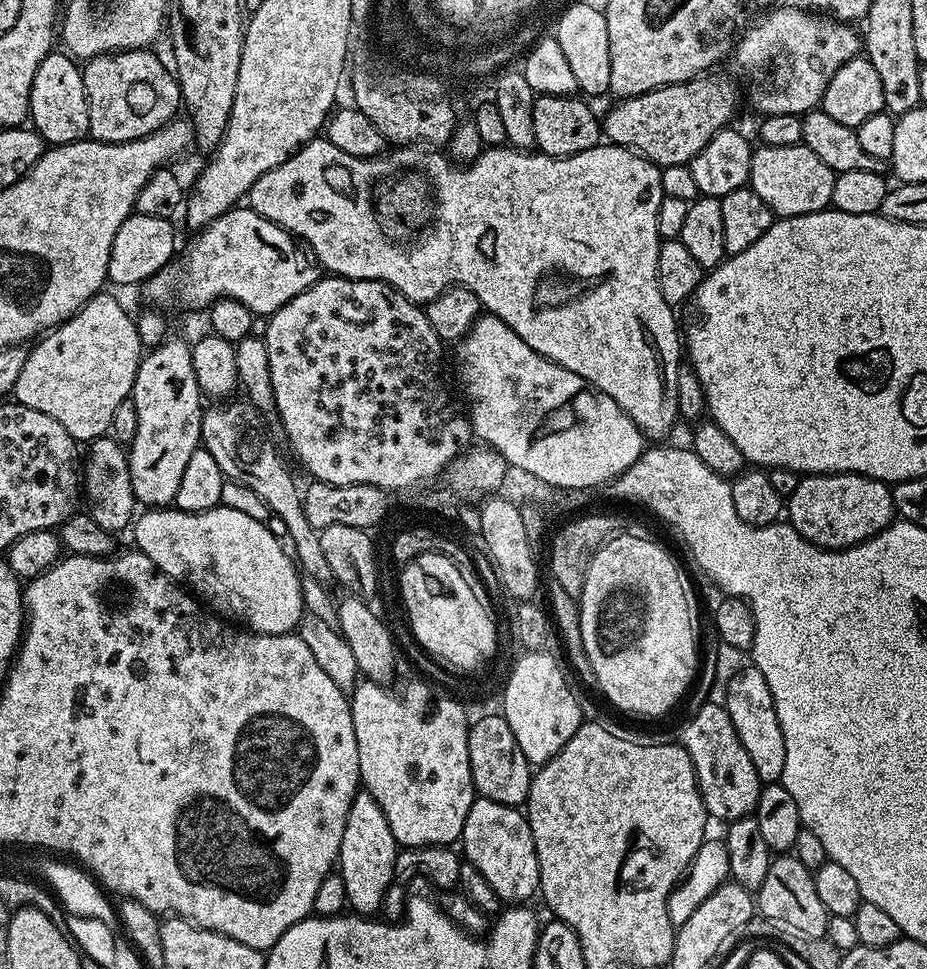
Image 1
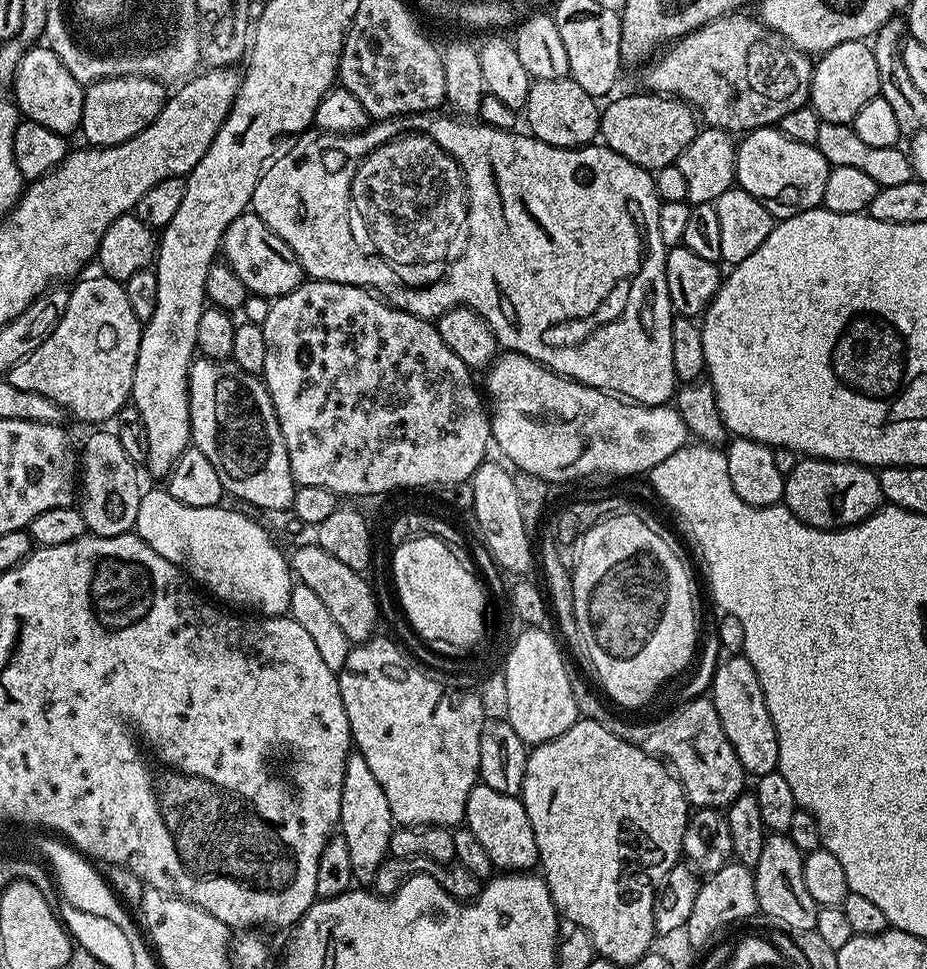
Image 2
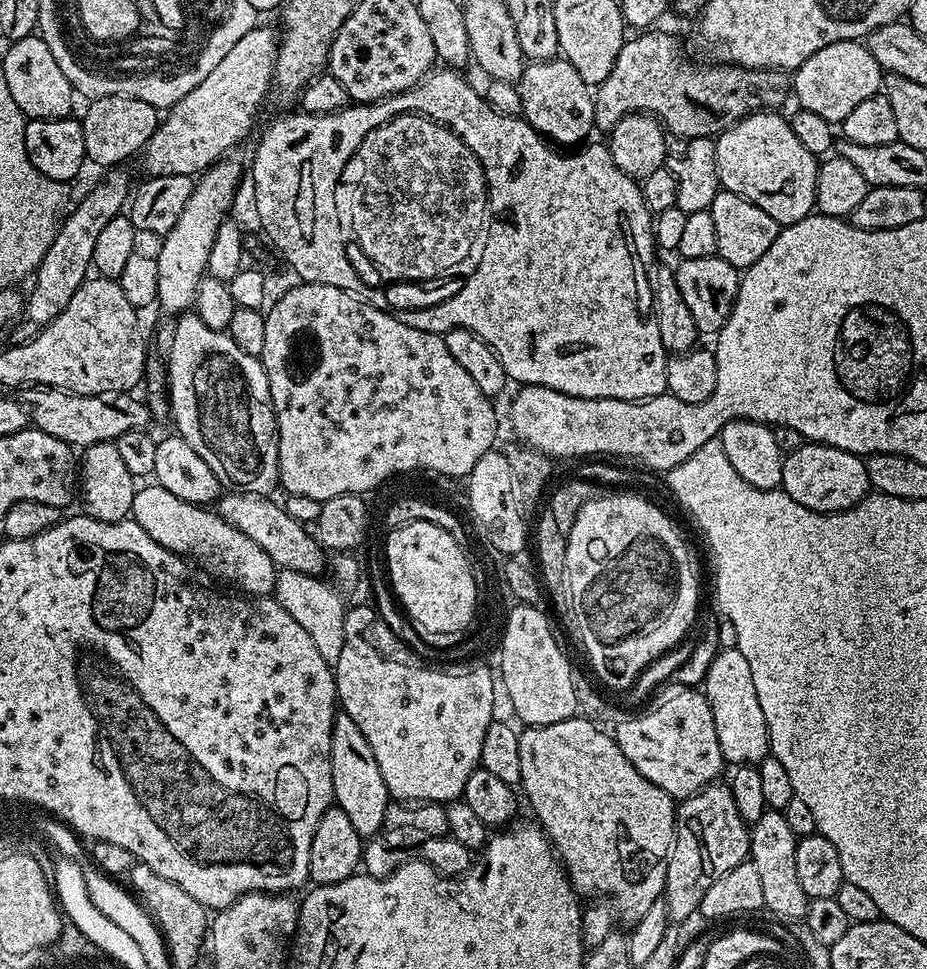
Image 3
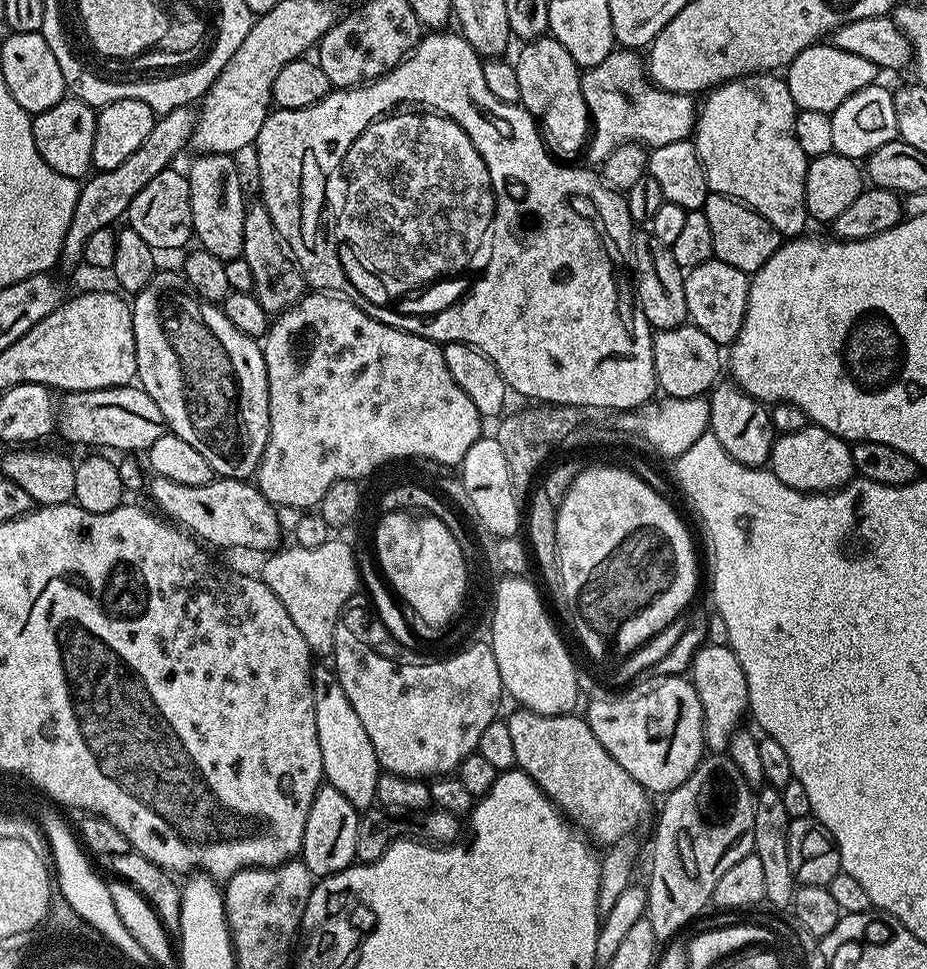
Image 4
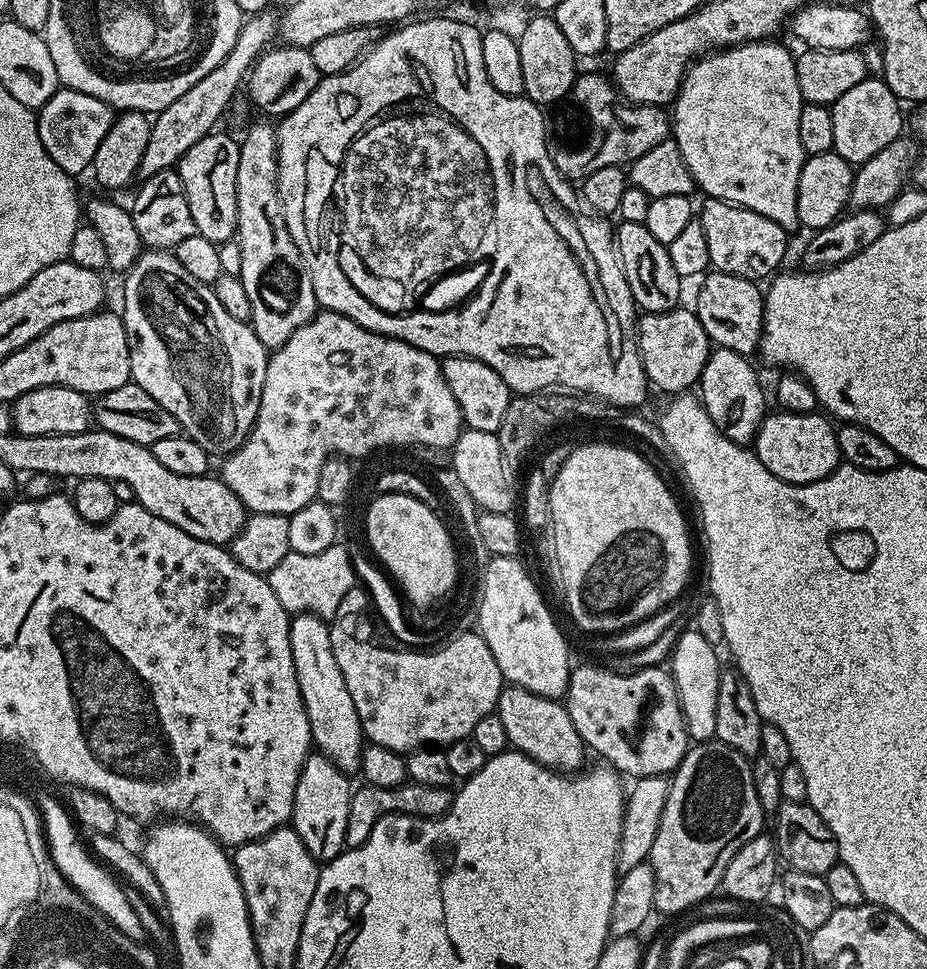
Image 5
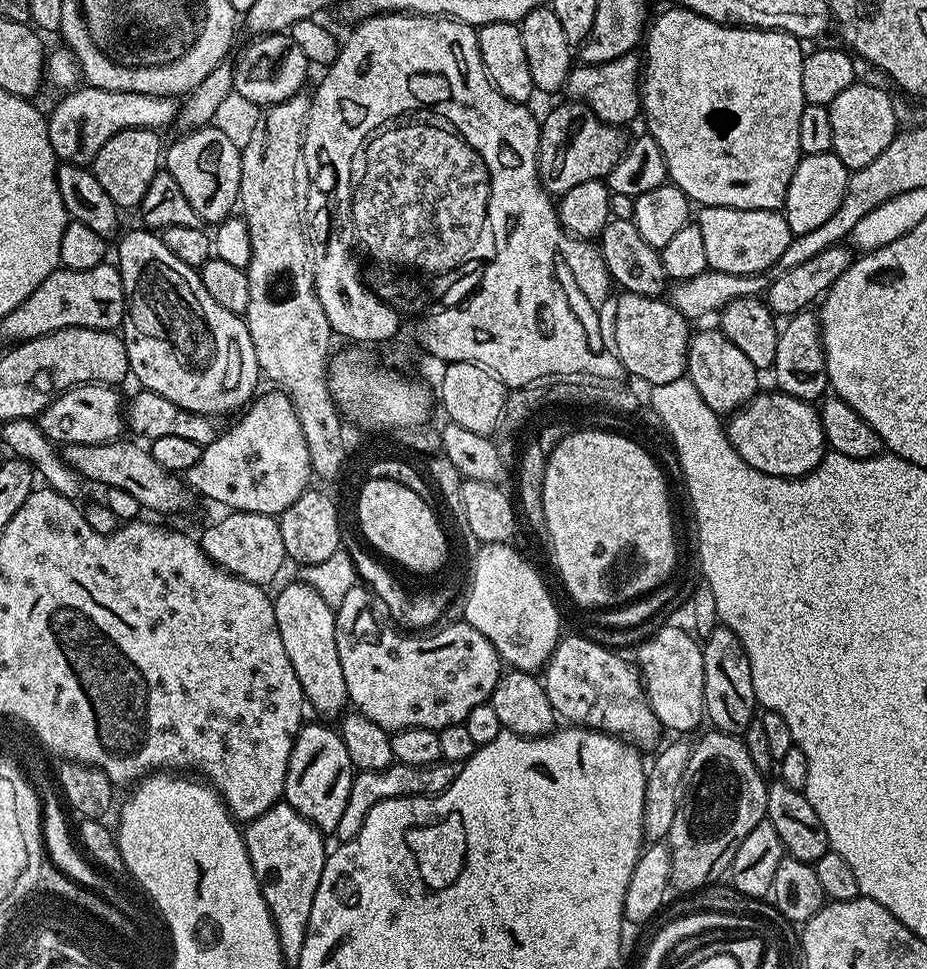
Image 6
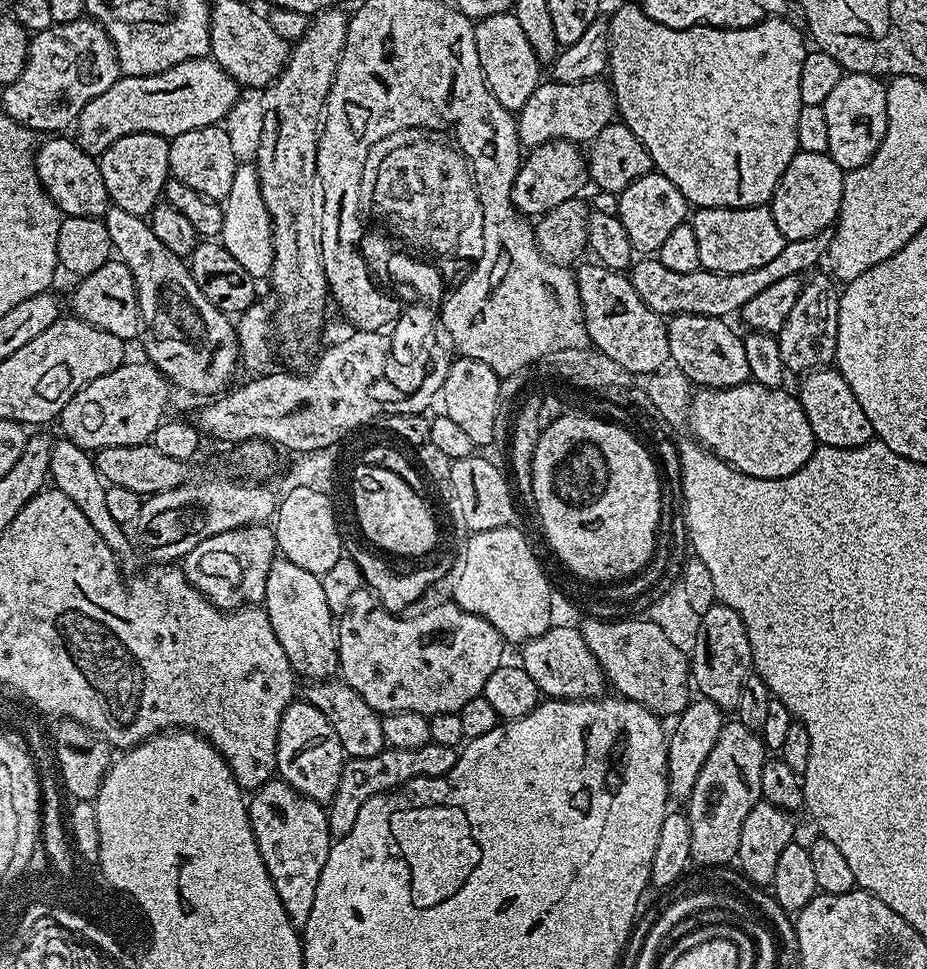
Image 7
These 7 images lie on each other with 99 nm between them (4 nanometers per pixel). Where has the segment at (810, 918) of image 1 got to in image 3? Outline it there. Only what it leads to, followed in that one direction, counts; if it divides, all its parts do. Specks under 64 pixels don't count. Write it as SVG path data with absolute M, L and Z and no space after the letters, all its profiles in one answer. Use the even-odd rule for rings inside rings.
M765 810L762 818L750 826L748 851L760 876L764 908L781 916L779 919L784 922L803 921L808 909L808 895L798 882L798 870L794 863L797 839L780 810Z

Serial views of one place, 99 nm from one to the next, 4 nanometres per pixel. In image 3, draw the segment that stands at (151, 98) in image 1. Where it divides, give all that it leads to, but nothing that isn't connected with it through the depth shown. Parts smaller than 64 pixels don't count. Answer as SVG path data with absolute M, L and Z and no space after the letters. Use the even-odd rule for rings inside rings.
M124 96L99 97L87 105L80 120L82 138L86 142L86 157L107 170L123 165L132 155L139 153L152 137L158 123L158 111L154 106L136 98Z

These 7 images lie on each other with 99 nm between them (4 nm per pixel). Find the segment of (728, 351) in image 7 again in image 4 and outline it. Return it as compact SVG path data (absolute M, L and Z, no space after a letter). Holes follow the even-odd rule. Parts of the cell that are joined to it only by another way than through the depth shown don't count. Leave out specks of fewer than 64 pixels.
M717 383L707 397L710 406L710 431L715 440L722 442L726 454L730 454L734 462L742 462L742 466L748 469L763 469L772 459L774 429L770 411L761 401L747 396L735 383L724 383Z

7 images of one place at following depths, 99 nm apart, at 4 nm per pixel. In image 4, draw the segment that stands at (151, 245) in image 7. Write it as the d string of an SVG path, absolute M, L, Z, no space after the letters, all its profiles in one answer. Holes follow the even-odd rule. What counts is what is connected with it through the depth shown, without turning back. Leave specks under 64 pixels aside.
M157 271L148 285L135 293L130 307L134 322L136 380L139 387L158 402L167 431L182 438L182 442L190 442L190 446L210 462L217 477L230 480L255 477L270 434L268 375L263 347L253 337L237 330L230 318L226 318L223 307L209 304L189 290L179 271Z

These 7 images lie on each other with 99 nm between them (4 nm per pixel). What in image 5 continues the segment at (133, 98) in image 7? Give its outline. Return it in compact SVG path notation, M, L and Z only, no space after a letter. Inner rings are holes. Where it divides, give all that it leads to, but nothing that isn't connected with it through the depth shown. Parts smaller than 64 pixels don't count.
M61 87L38 110L36 117L38 138L42 138L42 146L46 150L46 154L50 154L50 158L54 162L58 162L58 166L62 166L62 170L66 170L69 176L76 178L79 177L79 172L87 173L91 169L94 154L98 154L98 146L102 146L102 138L106 138L113 119L114 109L112 106L107 105L106 102L79 93L78 90Z

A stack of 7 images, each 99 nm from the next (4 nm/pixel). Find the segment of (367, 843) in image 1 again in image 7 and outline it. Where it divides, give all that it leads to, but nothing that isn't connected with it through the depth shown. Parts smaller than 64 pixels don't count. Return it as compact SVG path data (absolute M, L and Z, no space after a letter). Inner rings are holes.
M278 558L270 566L270 574L266 578L266 594L262 605L270 618L270 626L274 626L274 634L278 634L278 642L282 642L282 650L286 650L286 658L297 677L309 676L309 681L326 680L337 675L340 667L340 651L336 634L337 621L332 615L330 606L326 606L326 590L322 590L320 576L308 570L302 570L294 562Z

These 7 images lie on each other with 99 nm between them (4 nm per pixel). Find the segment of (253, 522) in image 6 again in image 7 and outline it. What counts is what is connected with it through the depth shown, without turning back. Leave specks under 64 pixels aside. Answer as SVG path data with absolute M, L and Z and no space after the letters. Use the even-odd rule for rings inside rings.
M267 523L247 524L214 538L206 538L182 557L182 567L192 585L215 608L235 610L245 606L263 605L266 594L266 578L270 566L278 559L278 549L273 529Z

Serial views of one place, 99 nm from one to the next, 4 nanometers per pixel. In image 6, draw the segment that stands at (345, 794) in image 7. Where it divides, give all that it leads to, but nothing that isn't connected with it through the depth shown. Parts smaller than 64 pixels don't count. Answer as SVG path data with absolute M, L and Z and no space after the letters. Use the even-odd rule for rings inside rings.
M394 762L382 770L357 771L352 777L350 798L346 798L346 810L343 811L341 820L338 821L334 833L335 839L343 842L354 838L354 834L358 834L368 811L380 800L389 800L395 796L437 796L439 792L446 790L446 786L450 786L457 771L457 765L447 762L437 762L426 766L410 766Z

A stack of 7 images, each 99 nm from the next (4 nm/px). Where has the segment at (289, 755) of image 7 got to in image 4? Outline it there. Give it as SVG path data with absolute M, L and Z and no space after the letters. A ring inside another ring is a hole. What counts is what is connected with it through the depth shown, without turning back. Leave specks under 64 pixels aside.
M321 786L306 814L306 830L302 834L299 859L313 878L333 876L357 863L356 843L360 837L361 813L338 790Z

